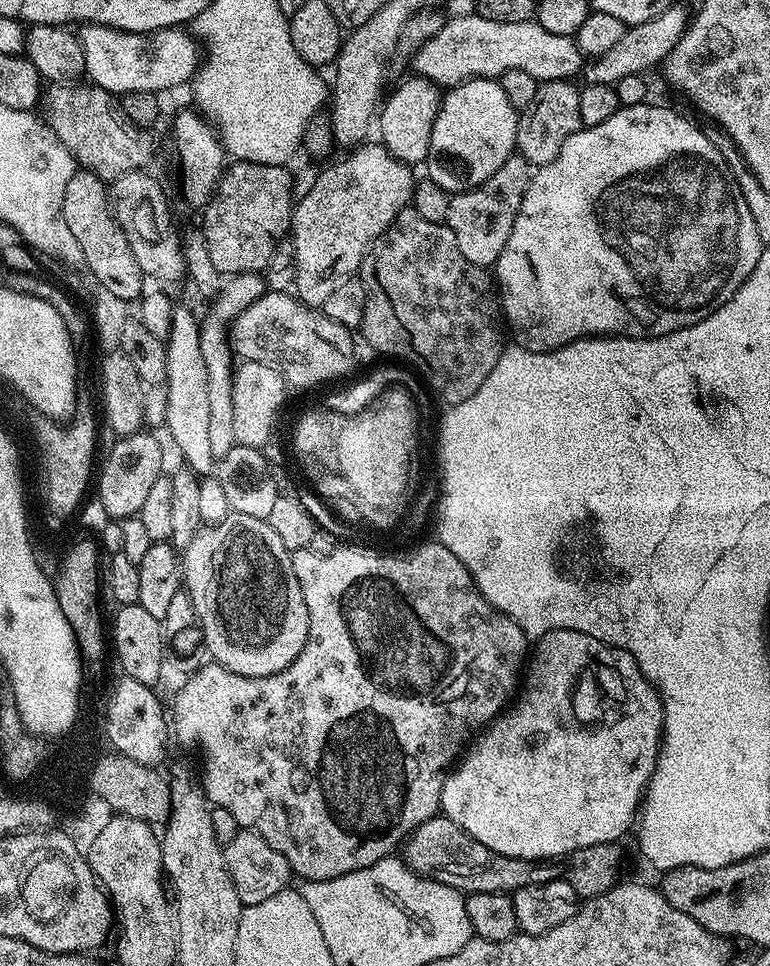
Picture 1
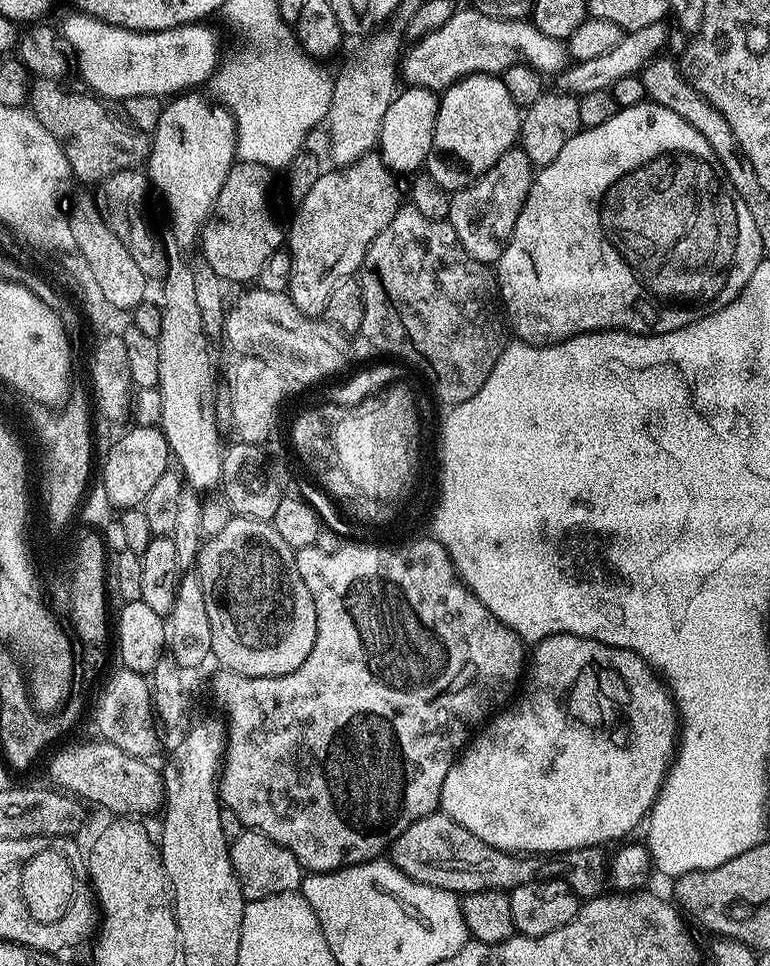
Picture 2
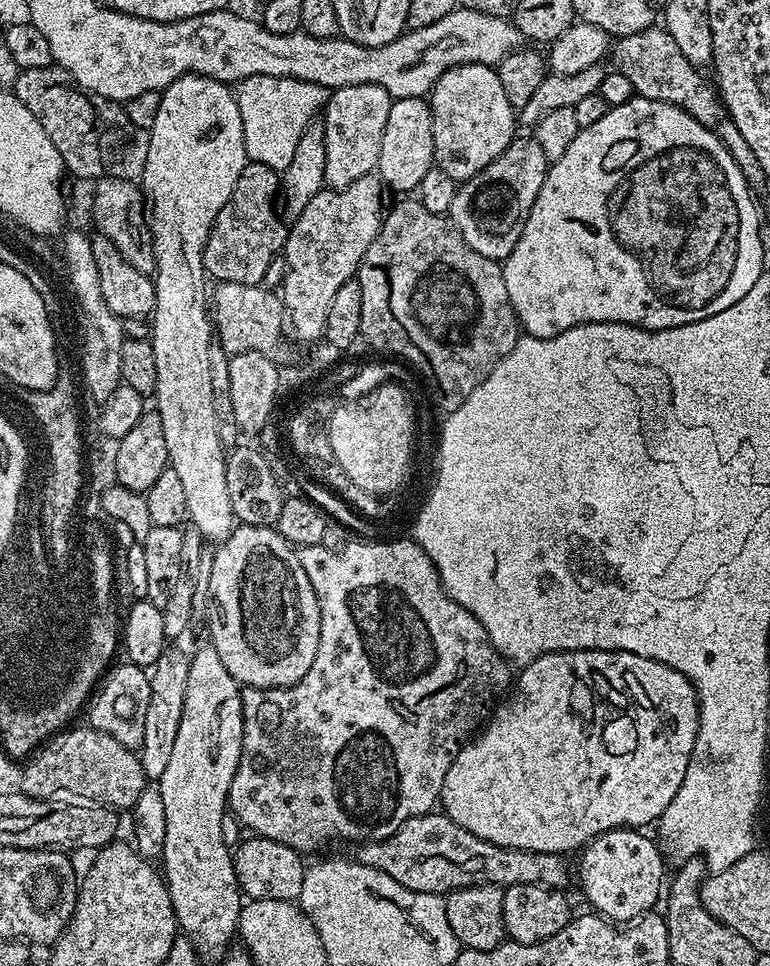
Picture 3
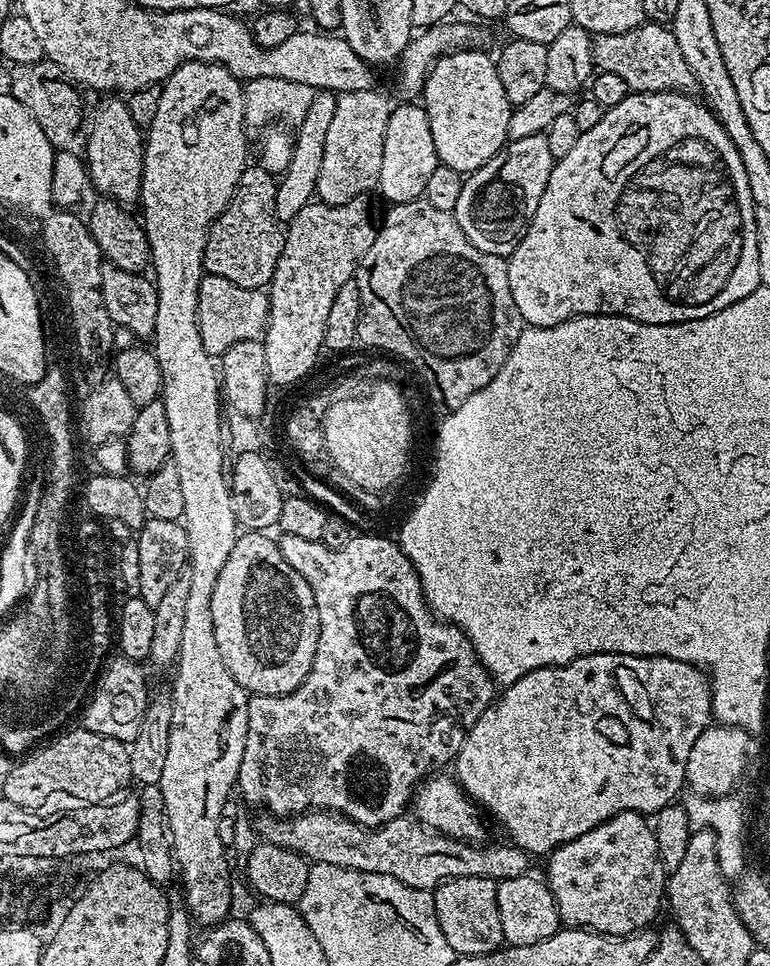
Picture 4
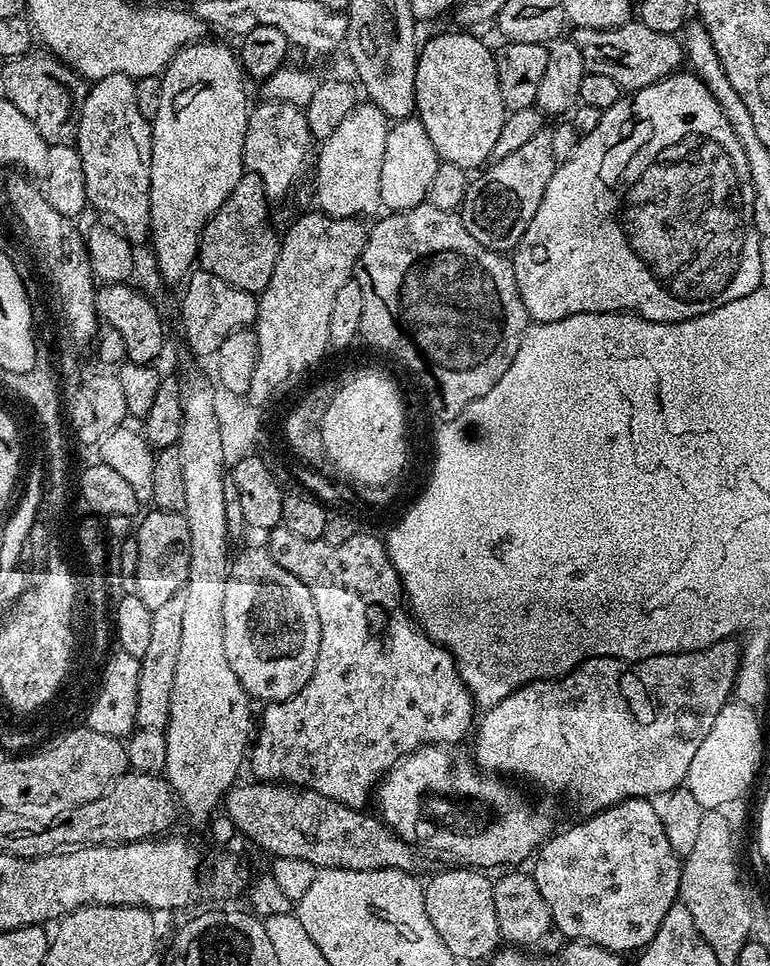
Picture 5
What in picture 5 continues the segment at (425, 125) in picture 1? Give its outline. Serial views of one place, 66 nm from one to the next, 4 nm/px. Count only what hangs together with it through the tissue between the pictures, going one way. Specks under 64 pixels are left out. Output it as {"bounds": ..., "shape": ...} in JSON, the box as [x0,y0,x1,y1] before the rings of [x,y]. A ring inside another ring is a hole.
{"bounds":[381,118,441,212],"shape":[[[419,118],[395,121],[388,129],[386,158],[382,158],[381,205],[388,212],[405,212],[425,203],[430,181],[441,163],[434,142],[430,142],[430,134],[426,134],[426,126],[422,126]]]}

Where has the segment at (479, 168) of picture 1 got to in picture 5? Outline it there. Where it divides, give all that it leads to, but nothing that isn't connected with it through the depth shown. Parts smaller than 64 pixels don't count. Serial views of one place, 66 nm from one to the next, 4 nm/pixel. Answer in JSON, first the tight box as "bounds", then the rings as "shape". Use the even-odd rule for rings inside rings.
{"bounds":[415,31,506,170],"shape":[[[460,31],[464,32],[440,32],[425,44],[423,41],[416,58],[415,115],[426,126],[426,134],[430,134],[443,163],[473,170],[493,155],[506,109],[498,90],[493,49],[471,36],[471,31]]]}

